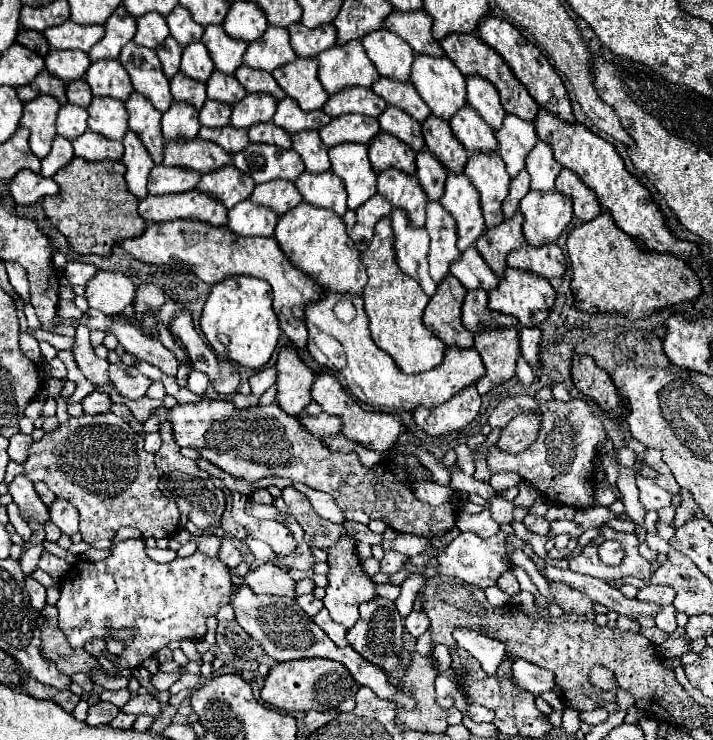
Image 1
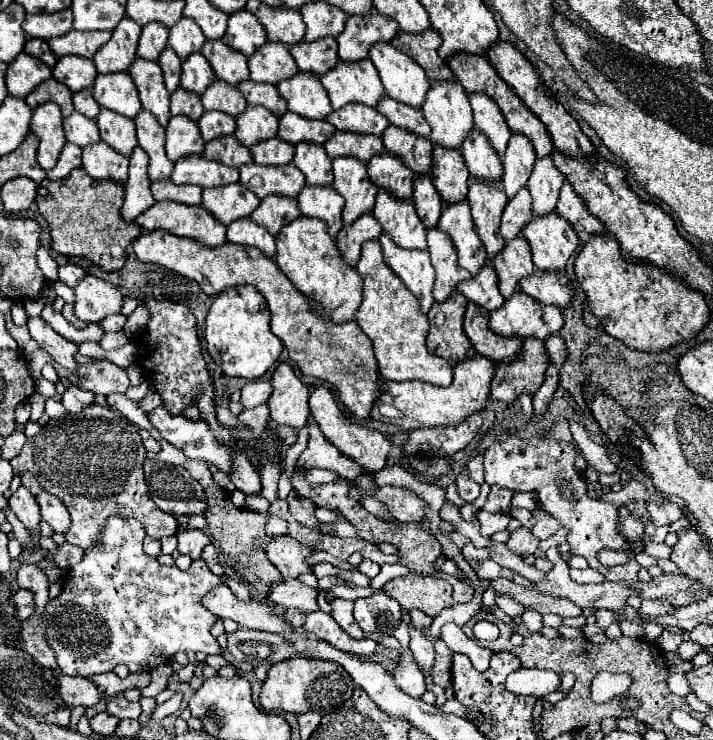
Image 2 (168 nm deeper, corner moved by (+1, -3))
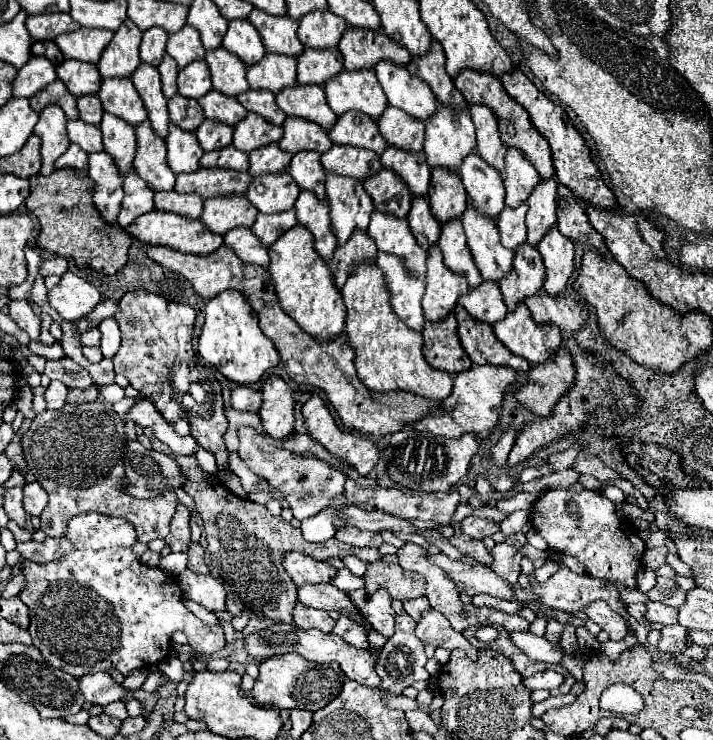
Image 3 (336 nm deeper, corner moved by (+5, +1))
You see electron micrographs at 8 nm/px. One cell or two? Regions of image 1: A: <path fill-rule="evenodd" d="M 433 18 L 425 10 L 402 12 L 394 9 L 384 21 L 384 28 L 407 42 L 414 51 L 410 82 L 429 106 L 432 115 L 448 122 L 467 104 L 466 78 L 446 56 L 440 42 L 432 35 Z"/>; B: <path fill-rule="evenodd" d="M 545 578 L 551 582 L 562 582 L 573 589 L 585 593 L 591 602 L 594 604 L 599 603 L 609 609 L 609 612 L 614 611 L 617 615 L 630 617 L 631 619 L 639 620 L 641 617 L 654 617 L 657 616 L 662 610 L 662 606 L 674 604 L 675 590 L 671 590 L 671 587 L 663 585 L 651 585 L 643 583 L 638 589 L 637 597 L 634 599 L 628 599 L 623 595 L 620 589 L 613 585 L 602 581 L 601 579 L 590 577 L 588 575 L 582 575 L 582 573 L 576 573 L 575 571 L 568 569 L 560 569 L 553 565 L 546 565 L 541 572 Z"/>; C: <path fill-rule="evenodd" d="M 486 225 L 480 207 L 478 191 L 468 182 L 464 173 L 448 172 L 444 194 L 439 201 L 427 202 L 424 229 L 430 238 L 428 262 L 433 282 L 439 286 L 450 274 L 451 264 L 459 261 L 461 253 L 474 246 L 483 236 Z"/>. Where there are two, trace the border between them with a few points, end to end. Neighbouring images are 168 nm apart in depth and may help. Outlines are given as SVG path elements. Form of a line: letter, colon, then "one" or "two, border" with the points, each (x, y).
A: two, border (414, 54), (429, 54), (435, 57), (443, 56)
B: two, border (635, 598), (641, 601), (654, 602), (661, 606)
C: two, border (439, 201), (440, 205), (454, 221), (457, 237), (455, 243), (461, 252)

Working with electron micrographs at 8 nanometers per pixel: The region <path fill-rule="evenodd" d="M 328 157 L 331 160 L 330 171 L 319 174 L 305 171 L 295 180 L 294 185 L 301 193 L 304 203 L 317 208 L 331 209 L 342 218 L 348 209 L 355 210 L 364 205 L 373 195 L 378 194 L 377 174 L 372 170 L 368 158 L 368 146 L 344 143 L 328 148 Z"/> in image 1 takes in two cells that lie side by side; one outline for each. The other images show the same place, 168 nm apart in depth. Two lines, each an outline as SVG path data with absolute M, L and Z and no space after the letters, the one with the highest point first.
M344 143L328 148L331 171L339 177L347 192L348 209L355 210L378 194L377 174L368 158L368 146L359 143Z
M331 170L319 174L305 171L294 185L301 193L303 202L310 206L331 209L341 218L348 210L347 192Z

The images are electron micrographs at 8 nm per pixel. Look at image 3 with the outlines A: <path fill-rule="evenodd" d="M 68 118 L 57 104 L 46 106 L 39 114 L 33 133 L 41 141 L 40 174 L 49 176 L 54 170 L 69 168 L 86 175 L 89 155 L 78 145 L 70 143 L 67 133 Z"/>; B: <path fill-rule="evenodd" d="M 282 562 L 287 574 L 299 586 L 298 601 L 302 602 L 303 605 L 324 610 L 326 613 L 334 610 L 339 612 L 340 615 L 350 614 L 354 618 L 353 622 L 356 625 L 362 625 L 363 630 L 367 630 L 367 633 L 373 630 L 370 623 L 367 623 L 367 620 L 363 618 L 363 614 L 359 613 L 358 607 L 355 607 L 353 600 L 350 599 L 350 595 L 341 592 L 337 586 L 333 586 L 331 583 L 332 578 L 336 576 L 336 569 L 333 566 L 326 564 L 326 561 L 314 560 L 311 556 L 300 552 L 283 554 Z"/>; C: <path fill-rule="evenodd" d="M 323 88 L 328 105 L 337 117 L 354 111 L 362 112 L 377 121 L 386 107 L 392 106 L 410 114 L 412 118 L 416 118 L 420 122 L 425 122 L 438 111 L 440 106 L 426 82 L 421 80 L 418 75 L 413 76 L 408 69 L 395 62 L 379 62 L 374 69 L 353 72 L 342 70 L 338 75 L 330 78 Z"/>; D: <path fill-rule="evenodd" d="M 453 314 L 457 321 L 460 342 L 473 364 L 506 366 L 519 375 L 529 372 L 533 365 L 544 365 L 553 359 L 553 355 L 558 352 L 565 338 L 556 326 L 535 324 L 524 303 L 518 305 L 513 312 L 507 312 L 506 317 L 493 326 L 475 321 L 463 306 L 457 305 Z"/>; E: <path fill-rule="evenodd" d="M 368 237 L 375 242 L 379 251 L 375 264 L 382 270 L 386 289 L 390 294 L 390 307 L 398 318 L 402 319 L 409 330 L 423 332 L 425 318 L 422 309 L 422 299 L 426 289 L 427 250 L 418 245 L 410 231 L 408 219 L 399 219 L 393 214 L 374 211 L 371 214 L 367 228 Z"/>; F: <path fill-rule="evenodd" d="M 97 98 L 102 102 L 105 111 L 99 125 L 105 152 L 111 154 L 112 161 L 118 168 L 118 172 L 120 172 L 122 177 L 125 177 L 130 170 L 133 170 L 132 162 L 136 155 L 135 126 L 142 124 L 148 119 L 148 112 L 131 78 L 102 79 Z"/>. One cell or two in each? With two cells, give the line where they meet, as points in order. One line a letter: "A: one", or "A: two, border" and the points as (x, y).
A: two, border (71, 143), (54, 162), (56, 169)
B: two, border (330, 583), (303, 584), (299, 587)
C: two, border (374, 69), (375, 78), (389, 105)
D: two, border (493, 326), (492, 331), (495, 337), (507, 349), (523, 357), (531, 366)
E: two, border (379, 252), (384, 251), (397, 255), (411, 275), (424, 279)
F: two, border (105, 112), (108, 111), (134, 126)

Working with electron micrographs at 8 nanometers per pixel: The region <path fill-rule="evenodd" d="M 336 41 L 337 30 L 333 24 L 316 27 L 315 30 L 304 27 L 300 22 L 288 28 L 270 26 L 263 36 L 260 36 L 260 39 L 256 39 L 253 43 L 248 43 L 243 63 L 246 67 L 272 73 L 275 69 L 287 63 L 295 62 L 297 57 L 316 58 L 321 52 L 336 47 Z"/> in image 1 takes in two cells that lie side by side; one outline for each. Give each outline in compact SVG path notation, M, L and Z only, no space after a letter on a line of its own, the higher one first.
M299 22L288 27L288 31L297 57L316 58L321 52L336 47L337 30L333 24L311 30Z
M270 26L260 39L248 43L243 63L246 67L272 73L295 59L297 54L291 48L288 28Z

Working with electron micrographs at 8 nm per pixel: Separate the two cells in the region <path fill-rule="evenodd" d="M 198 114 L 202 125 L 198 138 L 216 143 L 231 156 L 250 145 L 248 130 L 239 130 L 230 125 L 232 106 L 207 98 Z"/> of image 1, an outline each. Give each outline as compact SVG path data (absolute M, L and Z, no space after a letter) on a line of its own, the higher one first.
M207 98L203 108L199 110L198 114L199 121L204 127L226 127L231 122L232 106Z
M230 124L219 128L202 126L198 138L216 143L216 145L223 147L225 151L230 153L231 156L243 151L250 145L248 130L239 130Z

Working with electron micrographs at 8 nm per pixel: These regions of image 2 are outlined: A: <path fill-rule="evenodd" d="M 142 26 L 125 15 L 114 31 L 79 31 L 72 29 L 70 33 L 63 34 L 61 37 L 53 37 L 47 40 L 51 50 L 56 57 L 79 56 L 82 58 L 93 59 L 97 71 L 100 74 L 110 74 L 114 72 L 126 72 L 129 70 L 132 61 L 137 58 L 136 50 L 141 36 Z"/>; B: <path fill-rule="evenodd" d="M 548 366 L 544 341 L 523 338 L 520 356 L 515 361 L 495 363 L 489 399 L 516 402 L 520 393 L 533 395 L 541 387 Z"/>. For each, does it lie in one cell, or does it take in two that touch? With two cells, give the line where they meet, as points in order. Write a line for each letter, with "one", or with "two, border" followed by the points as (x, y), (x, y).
A: two, border (111, 31), (109, 39), (92, 56), (93, 58)
B: one

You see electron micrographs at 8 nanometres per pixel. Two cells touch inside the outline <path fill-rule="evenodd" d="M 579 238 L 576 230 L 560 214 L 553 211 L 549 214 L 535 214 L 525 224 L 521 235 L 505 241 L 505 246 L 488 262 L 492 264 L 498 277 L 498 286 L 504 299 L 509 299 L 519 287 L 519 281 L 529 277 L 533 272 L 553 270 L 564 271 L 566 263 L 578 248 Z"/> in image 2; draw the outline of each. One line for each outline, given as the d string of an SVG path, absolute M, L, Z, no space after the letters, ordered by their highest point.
M535 214L521 231L532 253L537 271L564 271L566 263L578 248L576 230L560 214Z
M524 235L505 241L505 246L488 262L498 277L498 286L504 299L509 299L519 287L519 281L536 271L530 244Z

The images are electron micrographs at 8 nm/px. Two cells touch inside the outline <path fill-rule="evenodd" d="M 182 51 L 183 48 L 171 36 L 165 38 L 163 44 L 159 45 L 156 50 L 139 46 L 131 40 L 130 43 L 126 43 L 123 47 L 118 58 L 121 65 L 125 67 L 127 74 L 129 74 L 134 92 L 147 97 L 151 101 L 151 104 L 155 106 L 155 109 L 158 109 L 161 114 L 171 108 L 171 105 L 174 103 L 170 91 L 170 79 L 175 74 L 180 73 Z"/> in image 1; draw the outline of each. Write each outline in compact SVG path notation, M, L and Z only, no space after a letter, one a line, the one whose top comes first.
M168 36L162 45L157 47L156 52L159 56L162 69L169 79L175 74L180 73L180 64L183 48L179 46L174 37Z
M126 43L118 58L129 74L134 92L147 97L159 112L165 113L174 103L170 79L165 76L156 50Z

